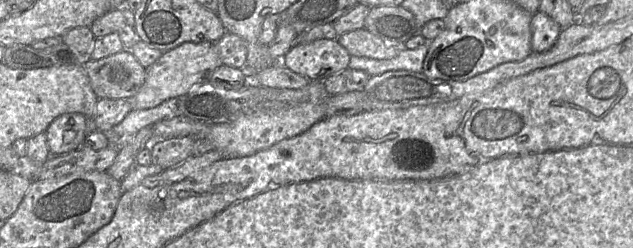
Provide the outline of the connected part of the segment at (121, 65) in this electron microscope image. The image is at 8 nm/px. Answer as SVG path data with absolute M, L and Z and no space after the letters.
M127 49L83 65L99 99L132 99L143 86L146 69Z

